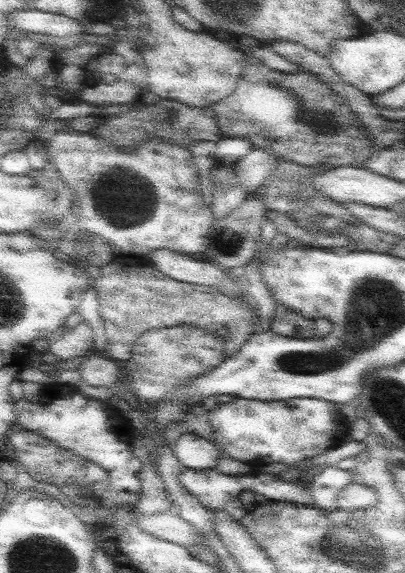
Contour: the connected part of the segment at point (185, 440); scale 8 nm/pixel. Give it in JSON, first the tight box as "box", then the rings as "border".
{"box":[173,429,221,470],"border":[[[185,429],[173,449],[179,461],[192,470],[215,468],[221,457],[221,452],[213,441]]]}

